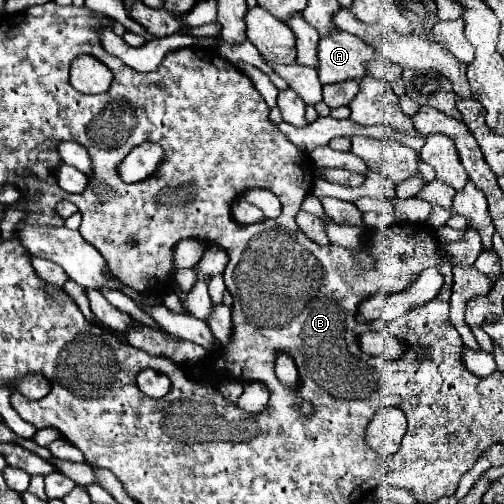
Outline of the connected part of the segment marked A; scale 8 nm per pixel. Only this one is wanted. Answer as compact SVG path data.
M333 30L319 38L317 46L317 72L321 84L335 84L351 78L365 76L365 62L381 58L377 50L357 36Z

